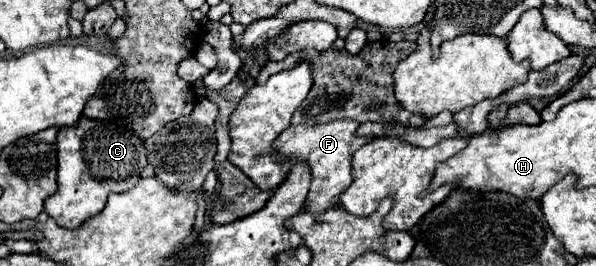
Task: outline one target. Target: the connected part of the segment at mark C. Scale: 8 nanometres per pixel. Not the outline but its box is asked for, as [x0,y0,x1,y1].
[43,116,147,230]

